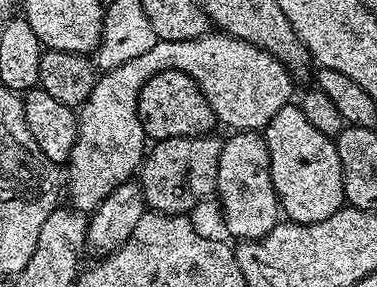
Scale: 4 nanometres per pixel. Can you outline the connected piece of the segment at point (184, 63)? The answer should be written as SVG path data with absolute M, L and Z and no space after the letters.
M209 32L201 38L181 40L180 42L155 41L149 52L141 52L141 56L133 56L125 64L117 68L100 73L95 79L93 92L88 96L78 111L79 127L77 140L73 144L70 162L65 166L65 194L71 197L70 205L82 212L93 212L122 182L130 182L136 177L137 171L142 167L145 157L145 135L143 125L139 123L139 93L141 88L153 76L162 70L178 68L192 78L203 90L211 107L215 109L216 119L228 126L228 131L241 130L262 131L264 126L281 112L283 106L292 101L291 78L292 71L288 70L269 52L249 44L243 38L233 38L230 34L222 32Z

